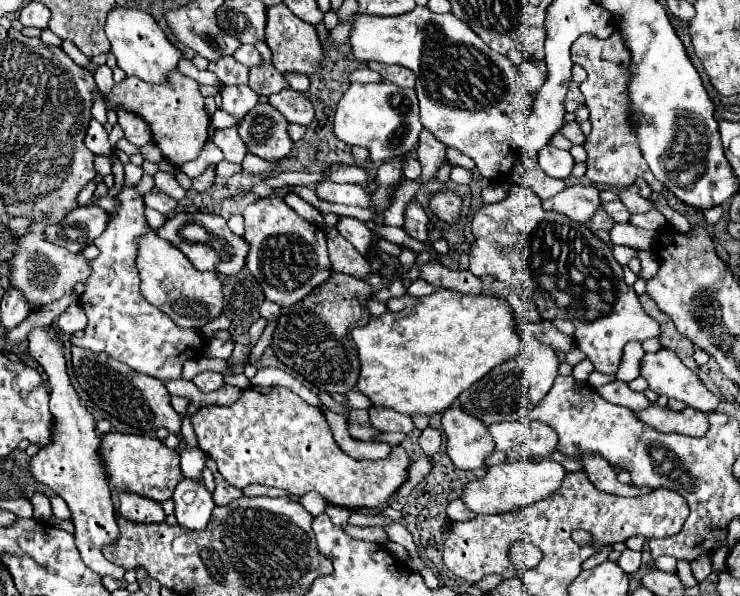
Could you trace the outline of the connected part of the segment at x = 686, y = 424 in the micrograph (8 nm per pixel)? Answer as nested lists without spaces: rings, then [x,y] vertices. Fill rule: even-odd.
[[[658,404],[648,406],[648,410],[634,412],[640,422],[656,428],[658,432],[678,432],[686,436],[702,436],[708,430],[708,418],[700,410],[684,408],[680,412],[674,412],[670,408],[660,408]]]

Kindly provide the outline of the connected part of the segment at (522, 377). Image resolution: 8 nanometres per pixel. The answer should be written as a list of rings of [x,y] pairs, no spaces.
[[[518,330],[520,336],[520,352],[506,360],[504,364],[496,366],[492,372],[488,372],[480,382],[472,384],[464,394],[458,396],[460,406],[482,420],[484,424],[494,424],[502,420],[522,420],[526,414],[548,394],[548,390],[554,384],[554,378],[558,376],[558,354],[552,346],[538,342],[532,334]]]

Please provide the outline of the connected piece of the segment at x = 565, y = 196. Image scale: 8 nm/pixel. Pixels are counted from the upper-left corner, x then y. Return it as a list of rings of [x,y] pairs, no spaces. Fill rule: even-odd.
[[[574,184],[564,188],[550,200],[544,200],[544,208],[552,212],[560,212],[576,222],[588,222],[596,208],[600,206],[600,196],[594,186]]]

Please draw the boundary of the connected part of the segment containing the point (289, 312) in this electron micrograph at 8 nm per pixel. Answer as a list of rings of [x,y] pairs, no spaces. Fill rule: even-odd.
[[[336,272],[328,284],[280,314],[272,338],[276,358],[320,392],[350,392],[360,372],[358,350],[350,332],[358,326],[364,312],[368,314],[366,302],[370,294],[372,290],[364,280]]]

